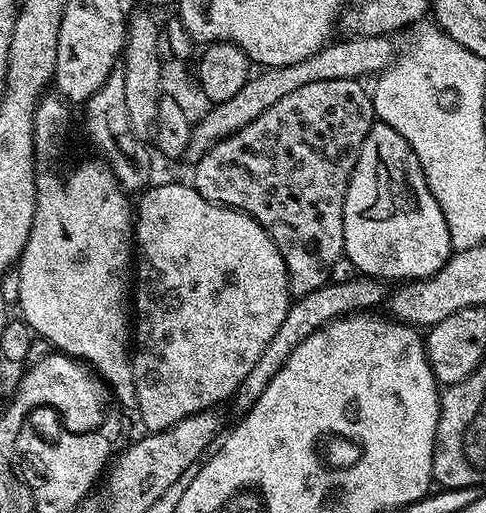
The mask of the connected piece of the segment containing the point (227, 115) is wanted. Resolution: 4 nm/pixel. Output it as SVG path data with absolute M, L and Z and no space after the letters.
M352 35L344 40L348 41L333 40L314 55L302 59L302 63L290 63L286 67L277 69L261 68L259 72L248 78L246 87L242 87L238 95L226 99L226 103L212 105L209 113L200 122L198 120L195 122L192 137L186 146L186 157L189 157L189 162L199 161L201 155L214 143L234 135L242 127L246 127L246 123L254 123L254 119L258 119L262 111L270 111L270 107L274 107L278 99L290 95L290 91L298 91L298 87L306 87L306 83L318 83L326 79L354 81L368 76L371 78L373 75L385 72L394 60L394 52L392 53L391 47L388 46L387 36L357 37Z

